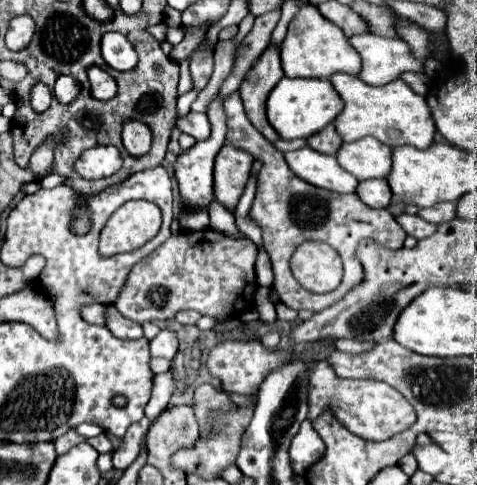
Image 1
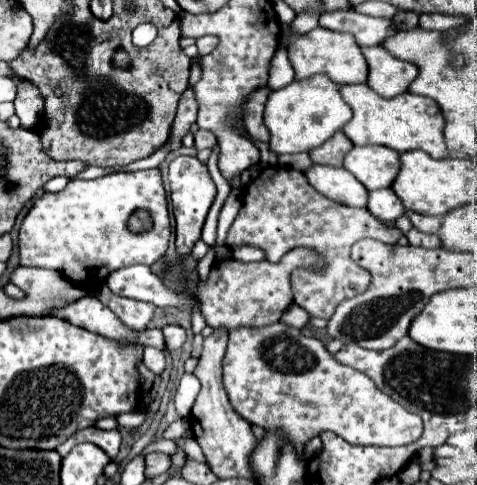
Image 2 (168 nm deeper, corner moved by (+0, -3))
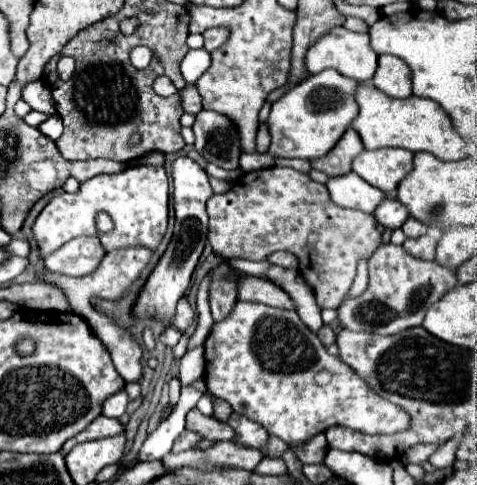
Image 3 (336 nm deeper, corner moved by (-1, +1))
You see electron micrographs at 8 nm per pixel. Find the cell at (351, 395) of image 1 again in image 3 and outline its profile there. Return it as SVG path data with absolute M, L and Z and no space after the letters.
M235 302L233 310L225 316L225 320L221 322L215 322L213 328L211 328L211 334L207 336L207 342L205 342L205 350L207 350L207 356L205 356L205 386L207 390L215 396L215 398L221 398L225 402L231 404L233 412L241 414L241 416L247 416L255 422L259 422L271 436L277 436L281 438L285 444L301 444L301 442L307 442L309 438L313 438L315 434L319 432L325 432L327 428L331 426L347 426L347 428L353 428L353 430L359 430L359 432L365 432L365 434L393 434L393 432L401 432L409 426L409 416L403 408L397 408L395 404L389 404L387 400L381 400L381 396L377 396L347 364L343 364L337 356L331 356L325 346L319 342L319 338L301 322L301 318L297 316L297 312L291 312L291 310L281 310L281 308L271 308L271 306L265 306L265 304L255 304L255 302Z

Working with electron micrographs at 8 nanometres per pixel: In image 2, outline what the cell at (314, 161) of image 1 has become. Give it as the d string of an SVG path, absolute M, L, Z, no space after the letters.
M312 164L304 174L308 182L330 200L348 206L366 206L368 202L368 190L346 168Z

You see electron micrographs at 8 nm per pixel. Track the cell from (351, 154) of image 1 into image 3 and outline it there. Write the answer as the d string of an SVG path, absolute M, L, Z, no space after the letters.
M401 148L363 150L353 160L353 172L371 186L391 194L413 168L413 152Z

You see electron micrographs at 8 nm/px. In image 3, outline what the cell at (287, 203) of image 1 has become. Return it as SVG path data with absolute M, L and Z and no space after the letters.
M273 166L243 174L239 180L235 180L231 190L223 194L213 194L207 200L207 214L209 214L209 242L215 254L227 260L245 258L261 262L277 250L293 252L299 260L299 272L313 288L321 308L339 308L339 304L343 302L355 280L357 260L361 256L369 258L373 250L381 244L381 232L375 228L375 218L371 214L345 210L333 204L323 184L311 180L307 174L297 172L293 168Z

